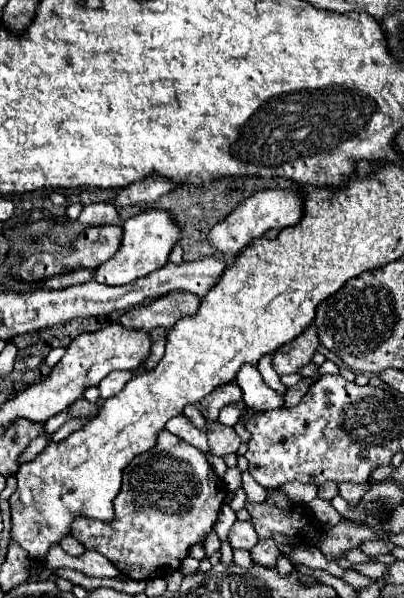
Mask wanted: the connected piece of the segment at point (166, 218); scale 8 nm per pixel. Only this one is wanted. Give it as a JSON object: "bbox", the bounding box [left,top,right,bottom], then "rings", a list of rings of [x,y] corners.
{"bbox":[93,209,179,285],"rings":[[[161,209],[139,213],[123,223],[123,239],[117,253],[101,267],[97,267],[93,279],[103,285],[127,285],[141,277],[147,277],[149,273],[161,269],[169,261],[169,253],[177,241],[179,241],[179,229],[175,227],[171,213],[165,213]]]}

